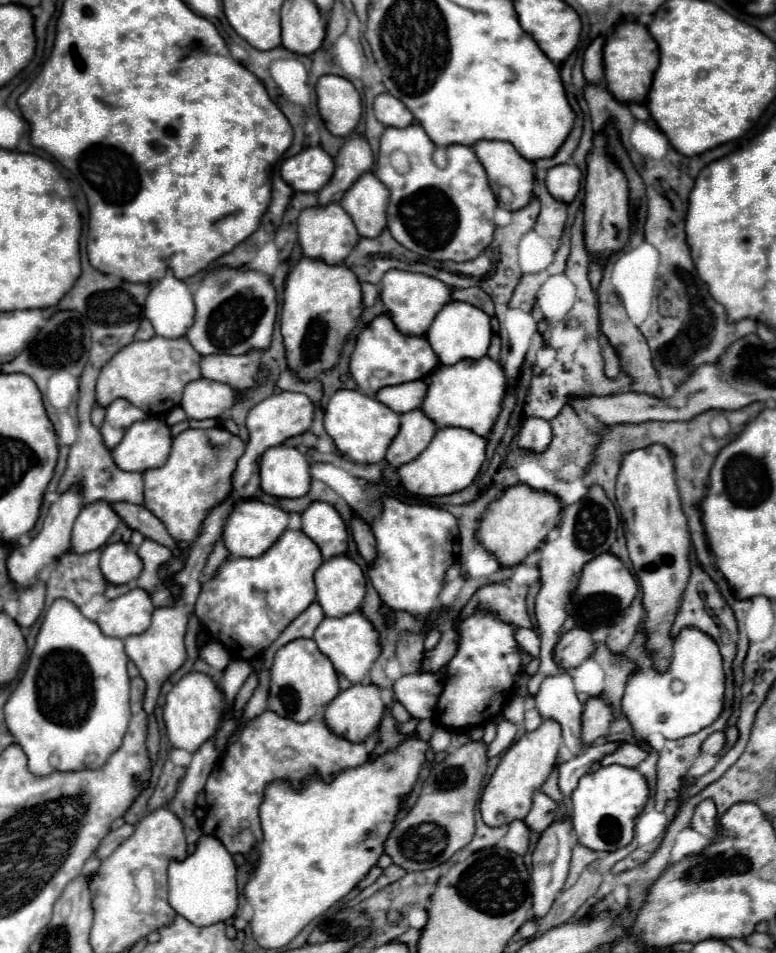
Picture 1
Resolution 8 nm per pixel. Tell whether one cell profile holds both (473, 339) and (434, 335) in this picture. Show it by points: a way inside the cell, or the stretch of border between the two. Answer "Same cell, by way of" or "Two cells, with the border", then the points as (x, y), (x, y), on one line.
Same cell, by way of (464, 338)

